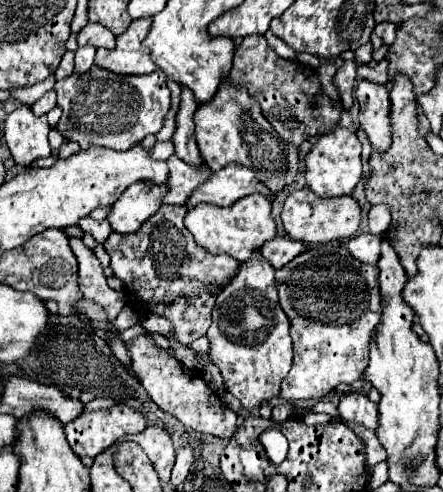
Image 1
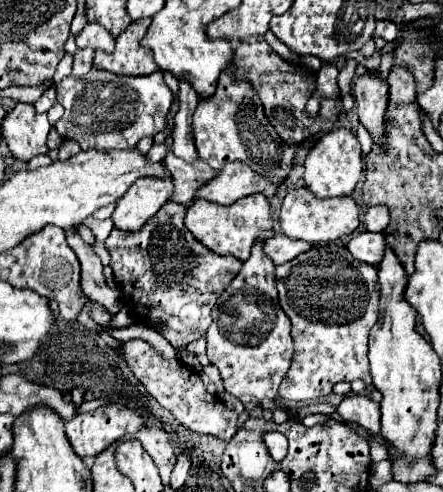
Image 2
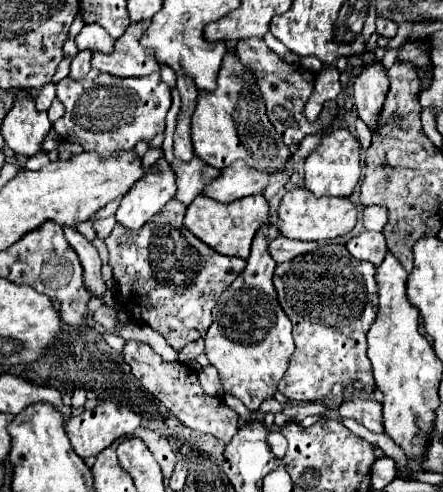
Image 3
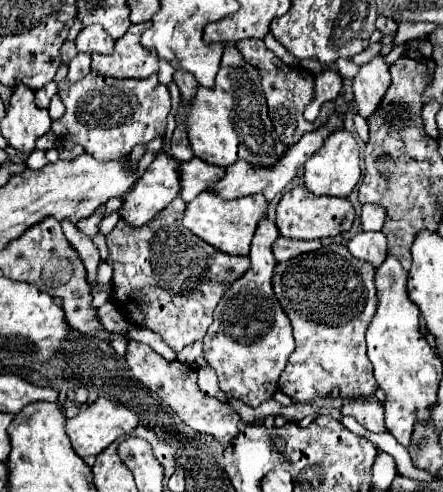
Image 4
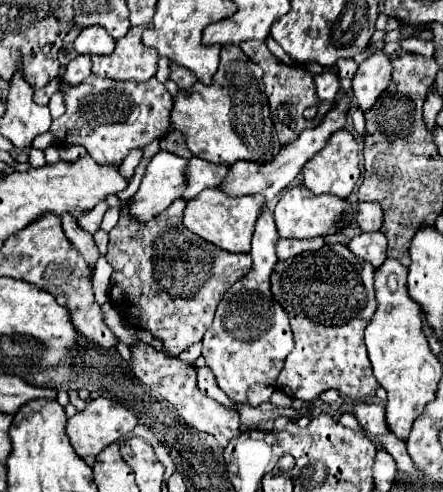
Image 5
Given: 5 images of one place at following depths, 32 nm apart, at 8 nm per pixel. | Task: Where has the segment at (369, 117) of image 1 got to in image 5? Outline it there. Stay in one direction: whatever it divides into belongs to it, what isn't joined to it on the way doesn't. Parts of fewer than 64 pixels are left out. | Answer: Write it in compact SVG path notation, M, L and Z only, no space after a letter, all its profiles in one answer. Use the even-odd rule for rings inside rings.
M376 52L368 60L364 60L352 80L352 90L354 90L354 100L356 106L368 114L368 108L376 104L384 88L390 84L390 74L392 74L392 64L384 52Z

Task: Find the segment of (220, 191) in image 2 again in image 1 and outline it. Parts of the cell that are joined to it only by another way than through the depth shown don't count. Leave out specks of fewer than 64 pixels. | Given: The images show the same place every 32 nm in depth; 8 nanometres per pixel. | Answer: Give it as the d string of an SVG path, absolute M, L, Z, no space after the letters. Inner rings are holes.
M228 164L220 172L212 172L210 178L192 192L186 208L194 208L202 202L214 206L232 206L236 200L254 192L270 196L268 188L256 180L250 168L244 168L242 164Z

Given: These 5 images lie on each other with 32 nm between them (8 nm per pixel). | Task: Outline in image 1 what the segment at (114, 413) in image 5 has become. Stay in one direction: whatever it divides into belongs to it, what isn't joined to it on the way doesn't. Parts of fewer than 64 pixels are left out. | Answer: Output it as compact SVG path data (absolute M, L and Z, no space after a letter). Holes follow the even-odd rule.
M116 404L114 408L108 408L108 410L84 412L82 416L78 416L76 420L72 420L64 426L64 434L66 434L66 440L68 440L70 448L74 450L74 454L94 458L100 452L104 452L106 448L110 448L114 442L118 442L122 436L140 434L140 432L144 432L144 428L146 428L146 420L140 412L132 410L130 406Z

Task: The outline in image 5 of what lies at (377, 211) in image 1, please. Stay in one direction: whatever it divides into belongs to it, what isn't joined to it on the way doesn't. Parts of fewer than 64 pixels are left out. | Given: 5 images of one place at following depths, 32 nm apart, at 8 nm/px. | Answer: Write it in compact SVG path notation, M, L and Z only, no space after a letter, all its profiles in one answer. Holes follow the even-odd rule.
M360 202L358 204L357 223L362 232L379 231L383 223L383 211L376 202Z

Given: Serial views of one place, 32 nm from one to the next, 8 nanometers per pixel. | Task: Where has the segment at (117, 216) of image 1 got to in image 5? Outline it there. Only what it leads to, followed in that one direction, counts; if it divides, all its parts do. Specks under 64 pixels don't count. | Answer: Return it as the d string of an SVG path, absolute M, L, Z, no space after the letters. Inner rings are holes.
M160 150L148 164L138 192L126 202L130 216L134 220L148 222L168 208L172 200L180 198L186 188L186 164L188 160Z

